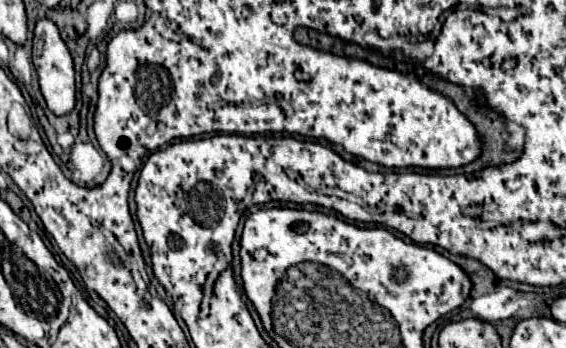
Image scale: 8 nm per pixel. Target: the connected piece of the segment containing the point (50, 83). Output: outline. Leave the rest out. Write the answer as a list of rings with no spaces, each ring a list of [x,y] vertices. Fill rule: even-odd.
[[[42,18],[36,24],[36,32],[40,32],[42,38],[44,38],[44,50],[42,50],[42,54],[34,56],[34,66],[36,66],[38,80],[40,80],[40,90],[44,94],[44,100],[48,104],[48,108],[56,116],[66,116],[76,106],[76,74],[74,74],[72,54],[70,54],[66,42],[60,38],[60,30],[58,30],[58,26],[52,20]]]

